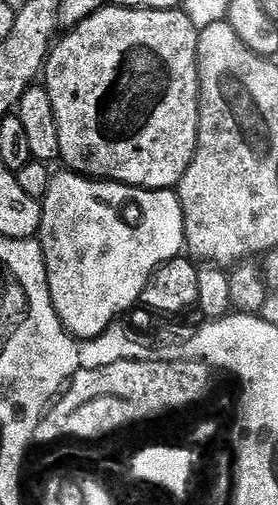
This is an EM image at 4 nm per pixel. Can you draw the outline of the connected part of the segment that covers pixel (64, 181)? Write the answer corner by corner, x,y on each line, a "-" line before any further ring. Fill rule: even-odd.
73,171
55,172
46,196
42,198
42,225
38,237
44,251
50,295
62,326
79,341
92,341
115,324
121,313
142,300
148,279
164,263
183,252
186,244
184,211
174,189
140,189
83,177

